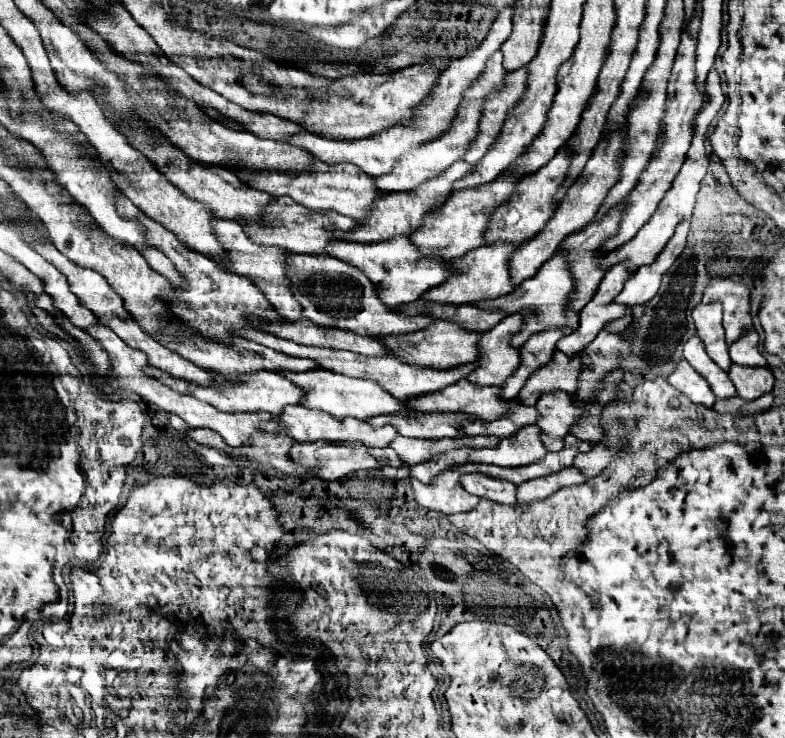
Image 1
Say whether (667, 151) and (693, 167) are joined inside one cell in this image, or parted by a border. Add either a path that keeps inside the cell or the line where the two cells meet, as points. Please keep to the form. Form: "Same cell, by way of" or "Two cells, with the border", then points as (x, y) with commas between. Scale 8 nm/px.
Two cells, with the border (657, 209), (667, 191), (672, 187), (675, 177), (679, 174), (685, 162), (687, 151), (689, 151), (691, 146), (693, 128)

